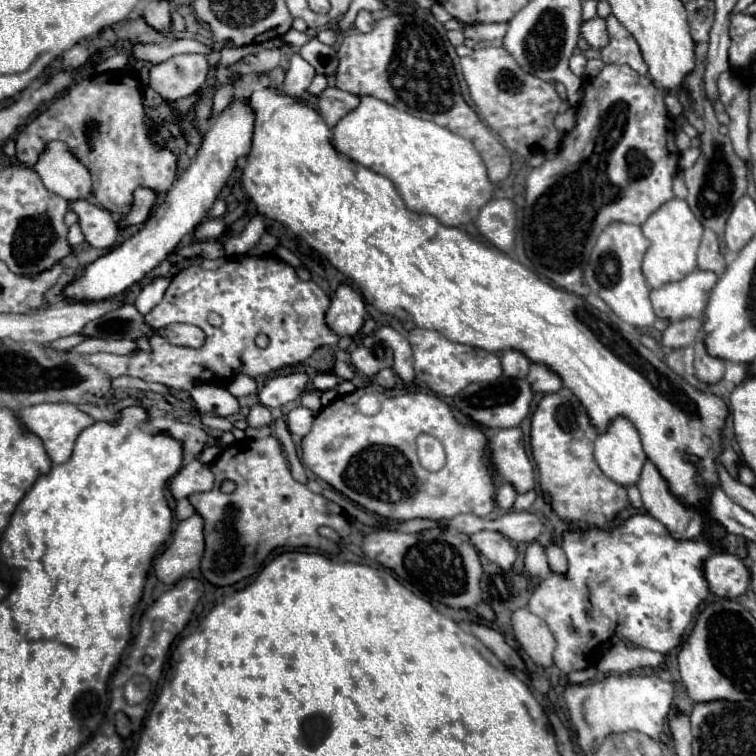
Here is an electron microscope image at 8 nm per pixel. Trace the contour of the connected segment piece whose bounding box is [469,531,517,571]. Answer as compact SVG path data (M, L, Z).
M479 531L479 533L471 535L469 539L487 559L497 563L505 571L509 571L513 567L513 561L517 559L517 553L515 553L513 545L501 533L497 533L497 531Z

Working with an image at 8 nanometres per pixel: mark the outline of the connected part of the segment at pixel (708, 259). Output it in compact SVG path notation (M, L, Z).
M705 229L703 241L697 253L697 267L703 271L715 271L721 275L725 271L725 257L719 253L717 235L711 229Z

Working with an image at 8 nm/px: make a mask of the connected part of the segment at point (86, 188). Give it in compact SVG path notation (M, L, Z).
M61 141L49 143L33 169L51 193L67 201L87 199L91 195L91 175L87 167L81 165Z

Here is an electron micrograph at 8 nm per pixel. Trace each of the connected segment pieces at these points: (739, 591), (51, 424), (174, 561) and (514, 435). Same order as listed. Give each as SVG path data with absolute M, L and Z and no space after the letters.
M715 553L703 563L703 573L713 595L735 599L747 591L749 571L739 557L729 553Z
M43 403L43 405L33 405L33 407L27 407L27 409L21 411L21 419L23 419L23 423L27 425L27 429L31 433L35 433L35 435L41 437L41 441L43 441L43 445L47 449L47 455L51 457L51 461L55 465L65 463L71 457L73 445L75 445L79 433L85 427L89 427L89 425L95 423L91 415L83 413L77 405L71 405L71 403Z
M191 515L173 531L171 545L155 559L155 575L161 583L173 585L189 571L197 569L203 557L203 519Z
M519 427L495 431L493 437L489 437L489 451L491 465L501 481L511 483L517 493L527 493L533 489L535 473L525 453L523 433Z

